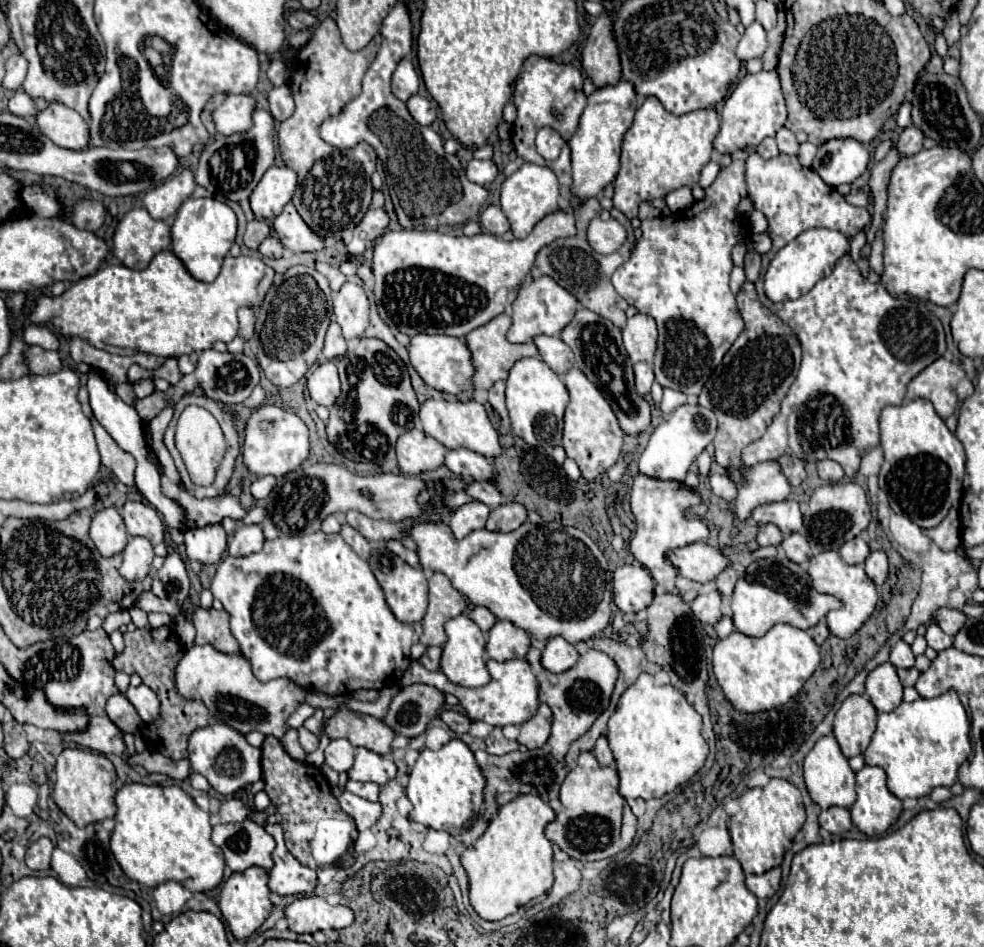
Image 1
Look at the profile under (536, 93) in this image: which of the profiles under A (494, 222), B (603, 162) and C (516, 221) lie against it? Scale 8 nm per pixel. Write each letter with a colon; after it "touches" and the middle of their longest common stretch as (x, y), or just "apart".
A: apart
B: touches (570, 149)
C: touches (546, 167)

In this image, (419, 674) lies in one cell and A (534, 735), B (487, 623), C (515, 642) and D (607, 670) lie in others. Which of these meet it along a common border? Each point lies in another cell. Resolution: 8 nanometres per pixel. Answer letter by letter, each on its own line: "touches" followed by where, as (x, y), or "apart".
A: touches (532, 716)
B: apart
C: touches (506, 660)
D: touches (539, 688)

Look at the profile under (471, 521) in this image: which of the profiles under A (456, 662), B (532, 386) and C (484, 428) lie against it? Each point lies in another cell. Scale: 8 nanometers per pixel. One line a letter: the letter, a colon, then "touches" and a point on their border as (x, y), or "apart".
A: apart
B: apart
C: apart

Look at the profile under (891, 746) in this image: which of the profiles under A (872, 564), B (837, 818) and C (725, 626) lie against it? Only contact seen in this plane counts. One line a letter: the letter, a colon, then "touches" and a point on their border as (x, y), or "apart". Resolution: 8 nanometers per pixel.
A: apart
B: apart
C: apart

